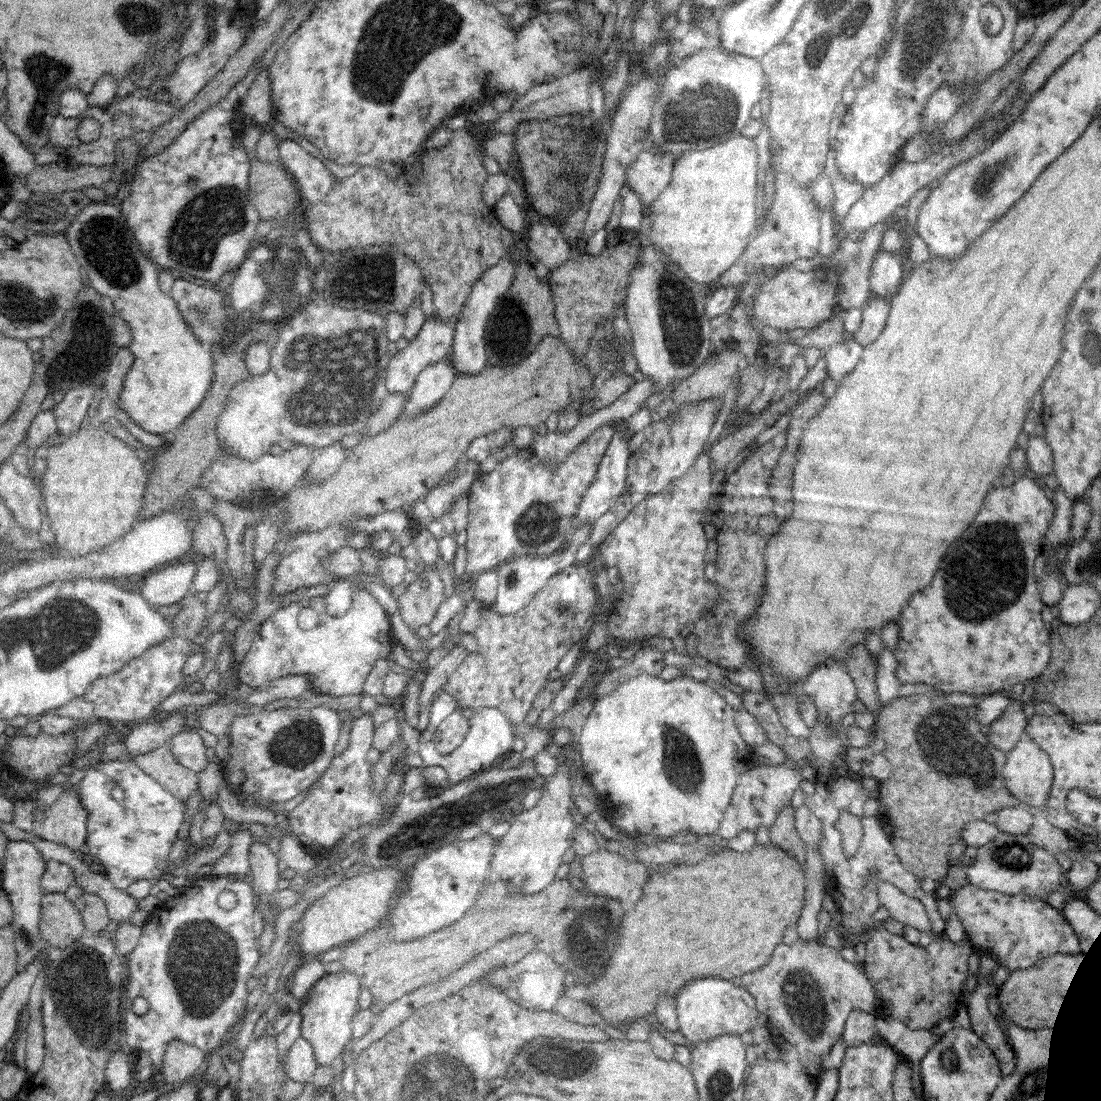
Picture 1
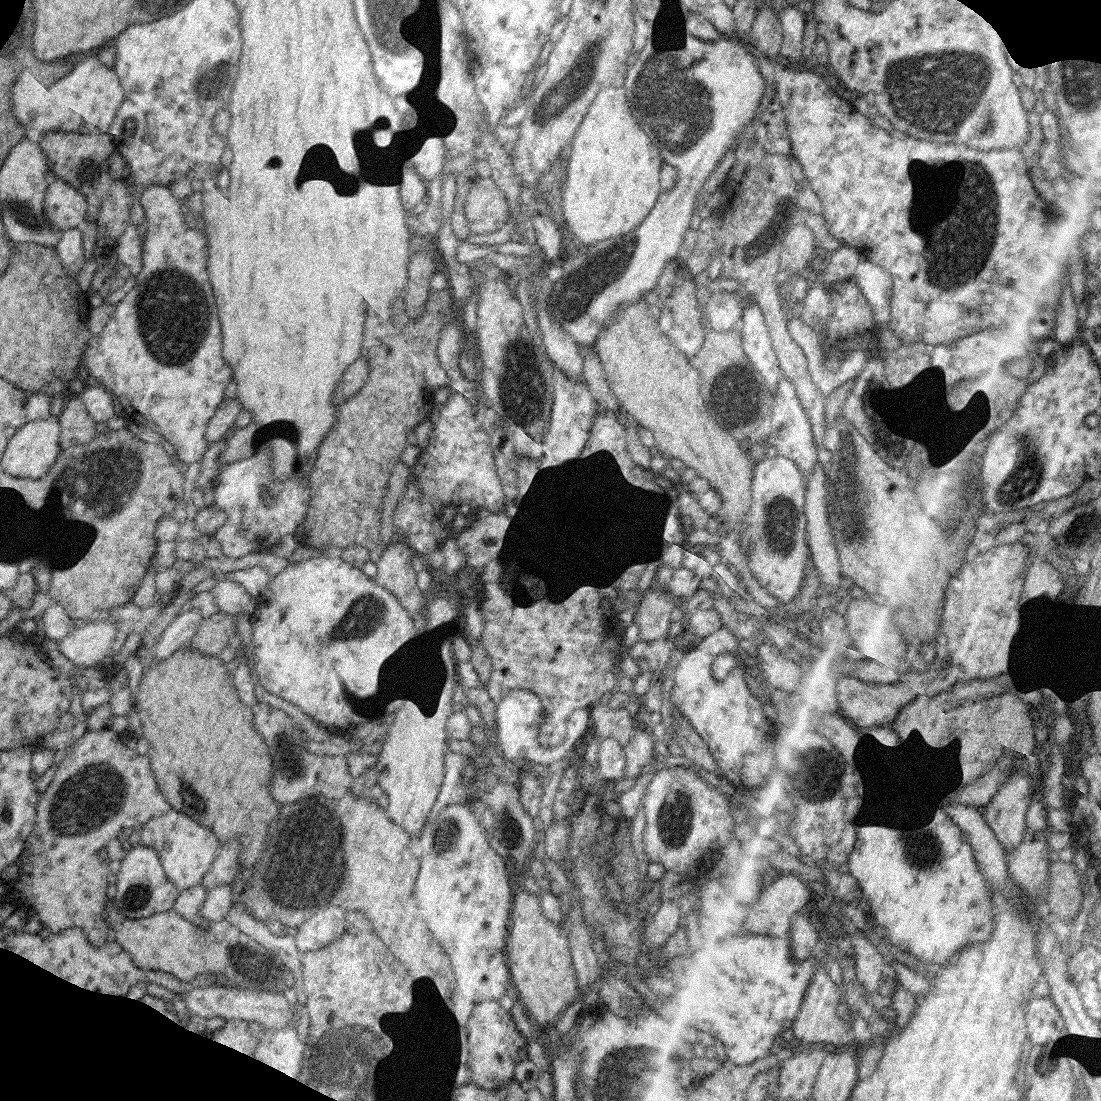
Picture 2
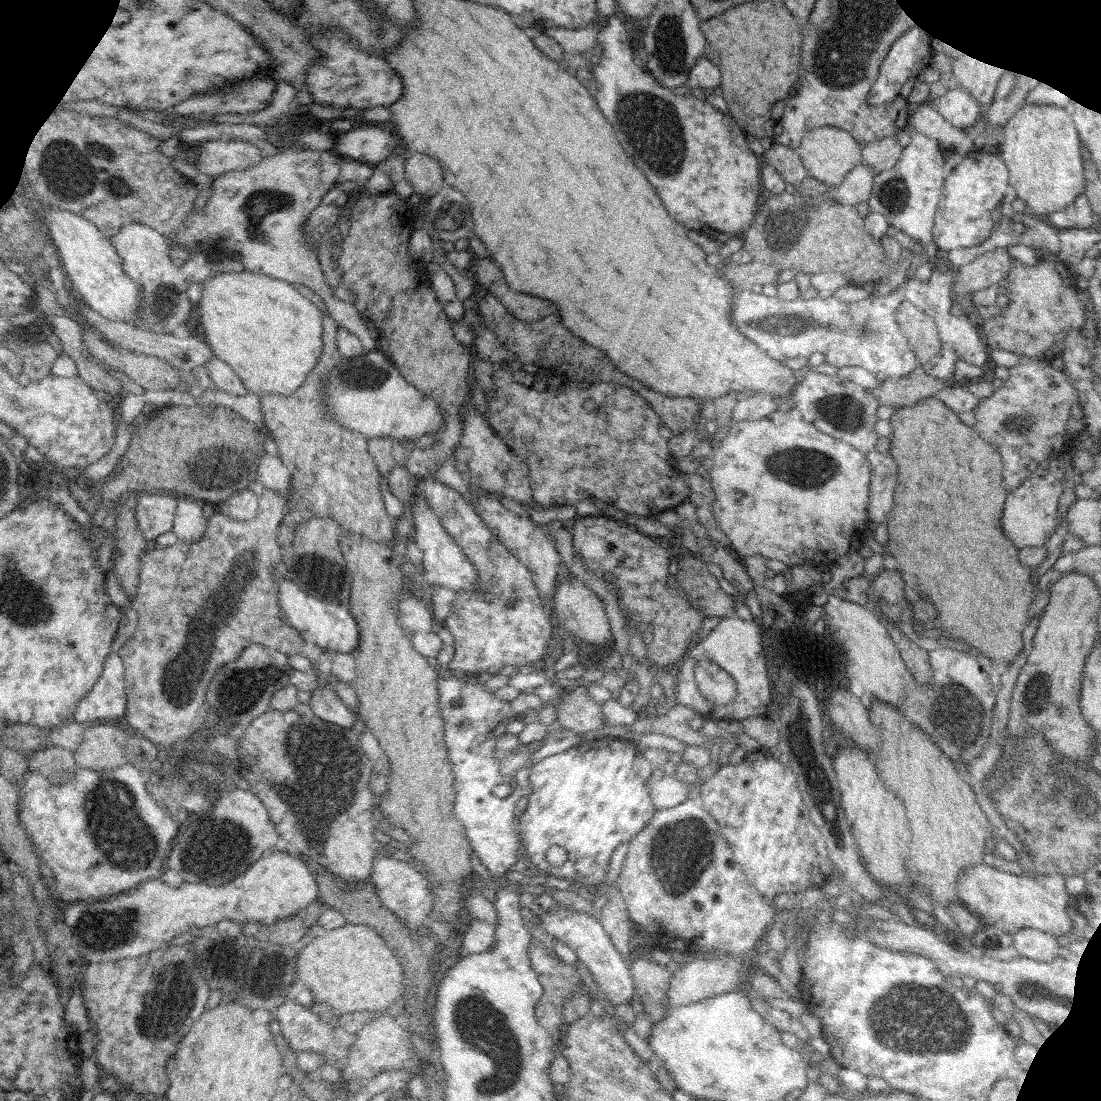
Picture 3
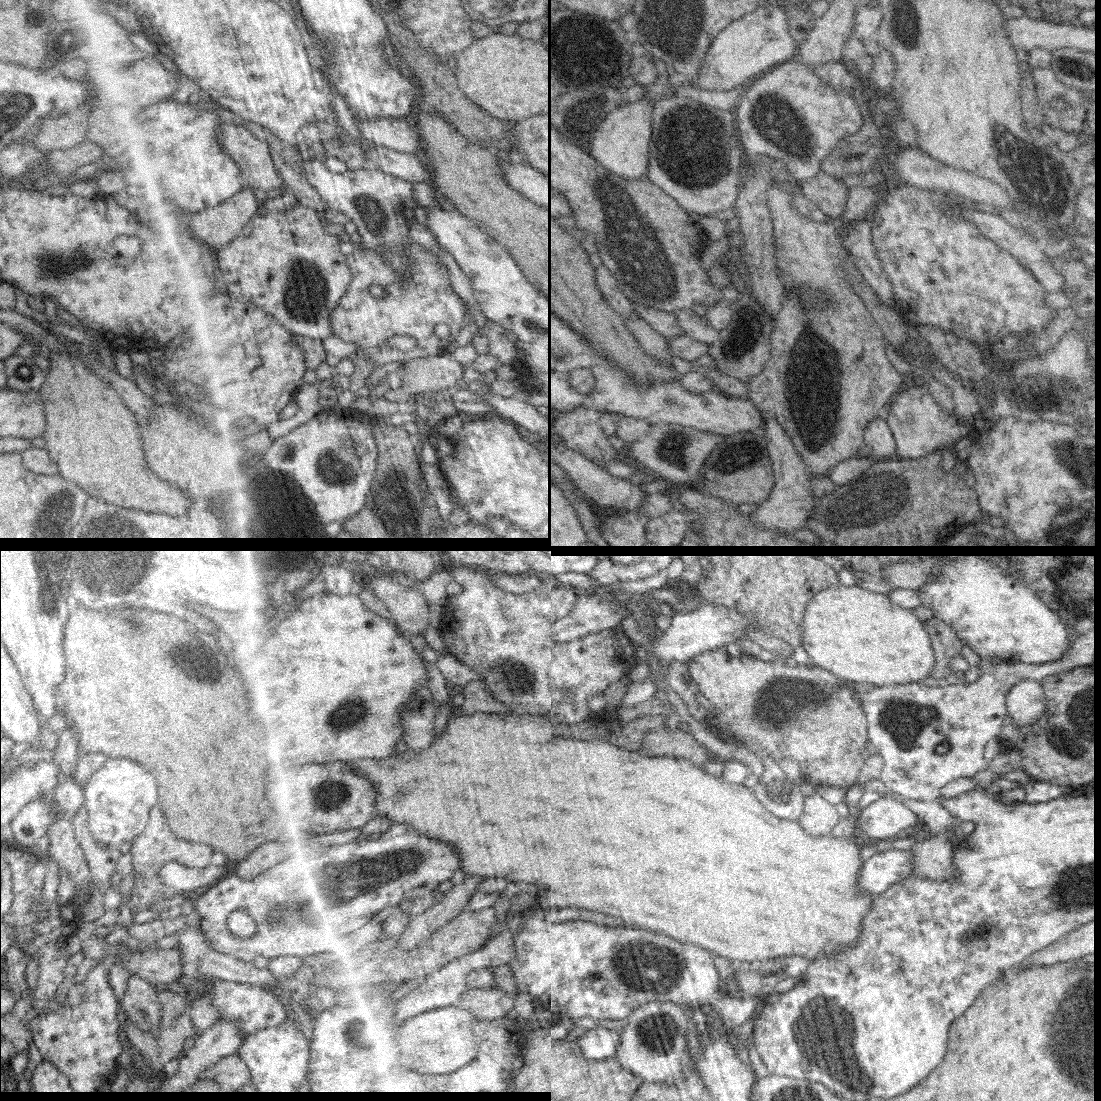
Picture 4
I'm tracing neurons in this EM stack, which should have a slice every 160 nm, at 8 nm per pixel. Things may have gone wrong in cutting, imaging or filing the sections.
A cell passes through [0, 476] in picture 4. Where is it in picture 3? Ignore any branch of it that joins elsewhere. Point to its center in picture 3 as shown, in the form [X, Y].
[1045, 699]

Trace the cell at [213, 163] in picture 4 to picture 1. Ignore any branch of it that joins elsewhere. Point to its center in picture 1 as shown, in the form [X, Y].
[134, 818]

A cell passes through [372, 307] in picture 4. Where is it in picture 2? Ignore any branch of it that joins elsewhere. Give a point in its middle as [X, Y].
[726, 712]

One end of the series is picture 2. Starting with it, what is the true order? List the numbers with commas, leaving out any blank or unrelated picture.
2, 1, 3, 4

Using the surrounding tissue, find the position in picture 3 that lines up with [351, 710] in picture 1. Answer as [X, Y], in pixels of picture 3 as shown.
[657, 788]

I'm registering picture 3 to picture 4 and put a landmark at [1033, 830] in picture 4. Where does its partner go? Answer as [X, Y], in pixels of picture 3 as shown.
[189, 82]

